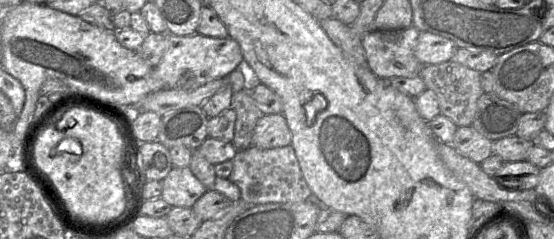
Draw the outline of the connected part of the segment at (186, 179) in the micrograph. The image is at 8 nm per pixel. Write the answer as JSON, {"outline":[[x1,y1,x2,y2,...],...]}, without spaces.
{"outline":[[173,167,162,180,161,198,171,206,191,208,206,191,190,167]]}

